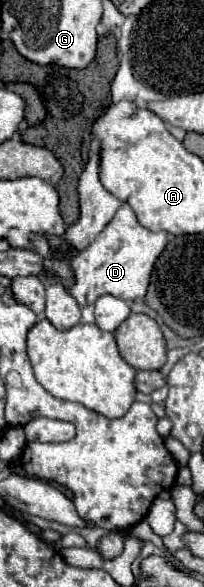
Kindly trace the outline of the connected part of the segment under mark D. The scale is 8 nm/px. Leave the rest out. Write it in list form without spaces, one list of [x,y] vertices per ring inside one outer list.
[[[122,204],[116,216],[108,222],[108,226],[96,236],[96,240],[82,252],[76,252],[70,258],[74,270],[74,284],[68,286],[72,296],[78,300],[80,306],[86,302],[94,302],[102,294],[112,294],[122,300],[136,300],[142,298],[148,280],[154,268],[156,258],[168,244],[166,232],[152,232],[144,228],[138,220],[134,210],[128,204]]]

